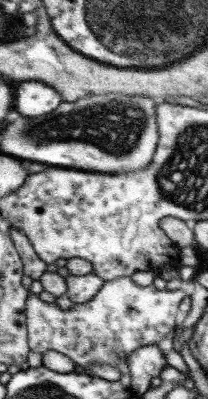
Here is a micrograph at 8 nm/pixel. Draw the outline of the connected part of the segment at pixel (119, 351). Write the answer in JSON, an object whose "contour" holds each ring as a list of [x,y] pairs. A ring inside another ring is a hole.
{"contour":[[[117,277],[103,282],[98,292],[89,301],[73,303],[70,309],[63,311],[59,309],[58,305],[45,303],[38,298],[38,294],[29,292],[24,311],[27,345],[30,351],[38,354],[45,353],[45,351],[56,351],[66,355],[73,363],[81,367],[87,367],[90,366],[90,363],[97,362],[115,366],[120,375],[129,374],[126,361],[132,351],[142,345],[157,345],[165,340],[170,340],[174,335],[173,329],[179,321],[177,305],[185,296],[185,291],[180,288],[161,291],[152,285],[139,287],[129,277]],[[57,331],[61,331],[67,337],[81,337],[81,339],[71,339],[69,343],[61,343],[61,339],[57,339]],[[89,347],[101,347],[101,349],[97,349],[99,353],[85,353],[85,349],[89,349]]]}

